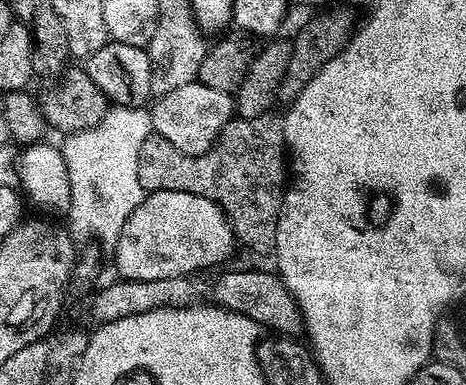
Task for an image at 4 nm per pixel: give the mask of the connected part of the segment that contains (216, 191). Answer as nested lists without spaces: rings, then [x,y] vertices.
[[[275,115],[232,120],[219,134],[218,141],[196,157],[177,151],[169,139],[149,136],[141,147],[140,162],[137,163],[137,175],[147,193],[162,189],[189,191],[217,203],[230,217],[236,238],[242,244],[244,241],[253,252],[267,254],[275,248],[285,192],[283,172],[286,174],[288,169],[283,123]]]

